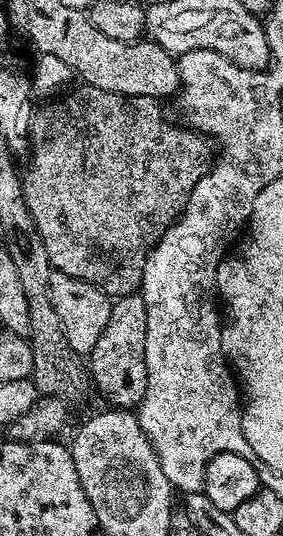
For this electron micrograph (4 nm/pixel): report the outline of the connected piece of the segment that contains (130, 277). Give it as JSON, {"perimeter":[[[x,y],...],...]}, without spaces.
{"perimeter":[[[82,84],[80,88],[74,93],[66,92],[48,103],[42,104],[45,106],[42,109],[40,106],[34,112],[29,122],[27,134],[29,149],[31,154],[33,153],[33,162],[30,163],[29,170],[26,172],[24,170],[21,190],[25,205],[29,208],[31,219],[35,219],[35,227],[39,231],[43,247],[47,249],[47,259],[50,266],[56,272],[71,275],[71,279],[83,279],[83,283],[91,283],[102,289],[110,299],[116,299],[140,290],[143,267],[149,258],[149,252],[157,246],[157,241],[160,240],[165,230],[181,216],[196,183],[209,172],[213,161],[213,156],[211,157],[212,146],[206,136],[181,125],[176,128],[175,122],[165,118],[165,113],[161,110],[162,102],[156,97],[128,97],[122,93],[103,91],[99,87],[86,84]]]}

